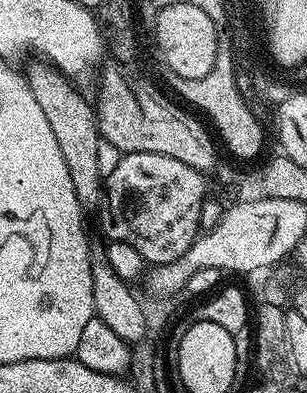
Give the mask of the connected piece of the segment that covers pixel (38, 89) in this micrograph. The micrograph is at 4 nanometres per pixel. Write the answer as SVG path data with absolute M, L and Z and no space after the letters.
M41 61L37 65L38 67L31 68L29 73L26 72L25 78L29 89L33 93L33 97L37 97L37 105L41 105L41 113L45 113L45 119L49 121L49 127L53 129L53 135L57 137L57 145L61 148L61 155L65 157L65 165L69 165L69 177L73 180L73 189L77 192L77 201L85 209L91 209L95 206L98 208L105 195L105 183L101 175L99 179L101 136L96 108L92 104L90 107L82 93L79 92L82 90L66 75L55 70L50 63Z

